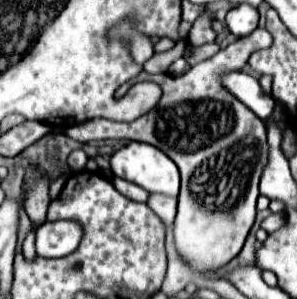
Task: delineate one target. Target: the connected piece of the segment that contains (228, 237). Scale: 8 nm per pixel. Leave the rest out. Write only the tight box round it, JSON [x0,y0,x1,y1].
[67,28,273,272]

